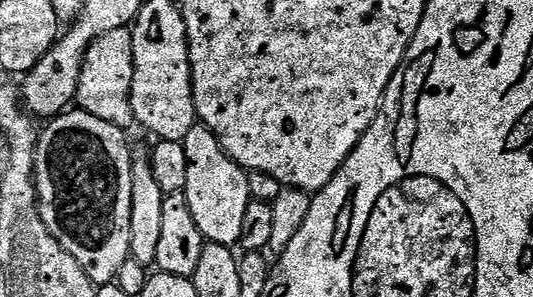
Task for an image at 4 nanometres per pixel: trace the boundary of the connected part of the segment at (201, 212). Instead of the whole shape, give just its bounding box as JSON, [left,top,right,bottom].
[181,122,252,248]

